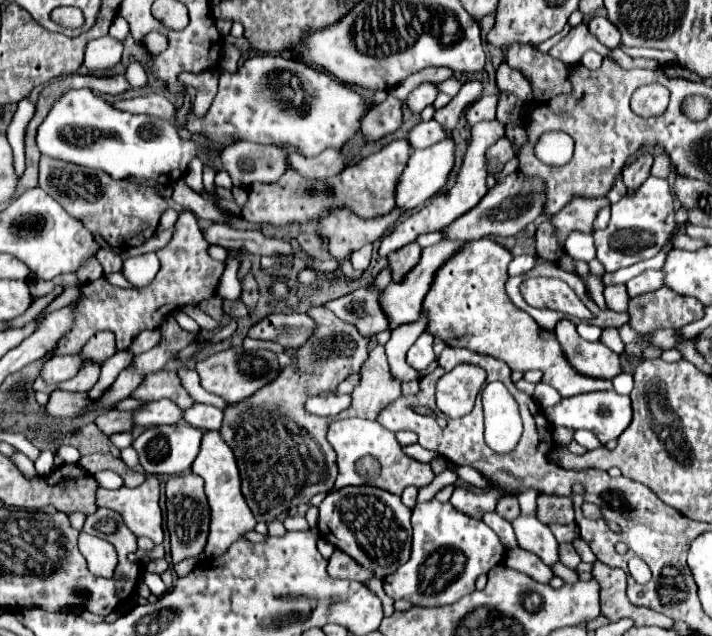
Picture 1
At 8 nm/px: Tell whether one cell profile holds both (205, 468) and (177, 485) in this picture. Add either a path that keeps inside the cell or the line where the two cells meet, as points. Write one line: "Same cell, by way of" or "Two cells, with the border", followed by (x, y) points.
Two cells, with the border (190, 472), (197, 474), (204, 481), (204, 492), (206, 493), (208, 504)

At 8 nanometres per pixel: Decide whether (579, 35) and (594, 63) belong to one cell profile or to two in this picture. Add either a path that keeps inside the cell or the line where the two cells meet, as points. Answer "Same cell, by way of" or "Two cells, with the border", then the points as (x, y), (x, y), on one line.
Two cells, with the border (580, 63), (582, 56), (589, 51), (596, 51), (605, 57)

